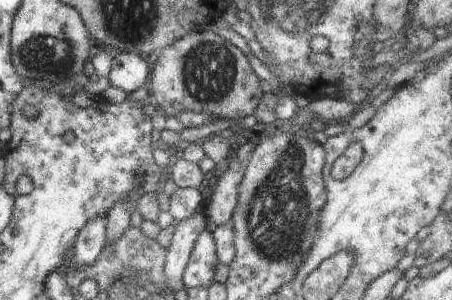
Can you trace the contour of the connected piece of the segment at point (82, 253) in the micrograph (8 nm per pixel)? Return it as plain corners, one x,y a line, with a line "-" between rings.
105,216
96,217
94,221
88,221
86,227
78,233
73,247
74,261
78,267
92,265
100,257
107,243
106,224

